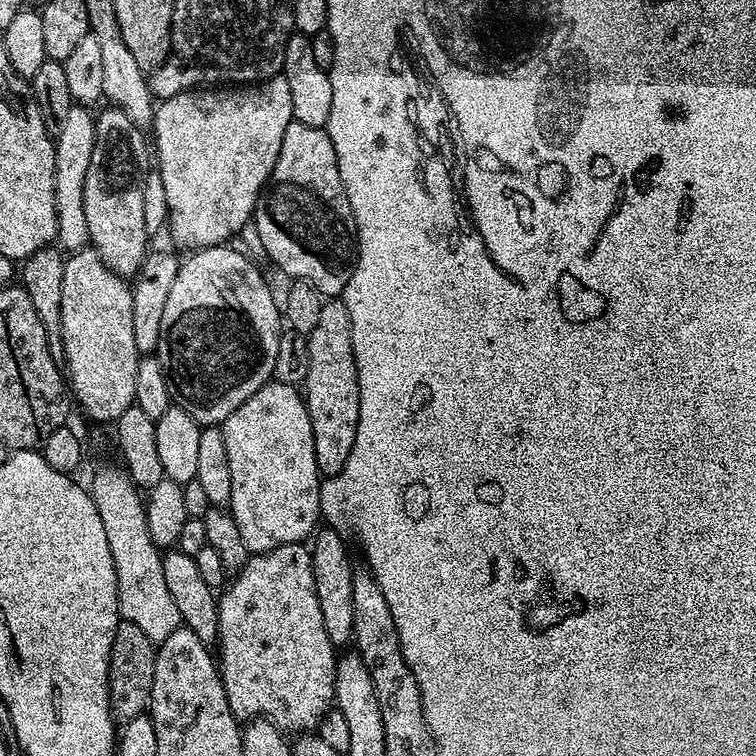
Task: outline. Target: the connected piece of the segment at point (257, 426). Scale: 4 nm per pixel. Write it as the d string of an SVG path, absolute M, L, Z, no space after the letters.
M269 382L262 385L234 410L234 414L224 419L222 431L226 459L230 461L230 511L234 522L238 522L242 542L246 542L249 553L269 552L278 546L307 541L317 527L316 520L321 519L322 477L314 458L314 434L301 389L295 384Z

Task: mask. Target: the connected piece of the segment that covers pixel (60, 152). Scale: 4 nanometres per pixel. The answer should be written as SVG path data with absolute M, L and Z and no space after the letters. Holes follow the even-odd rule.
M73 106L55 133L54 143L54 206L58 226L56 240L65 253L81 252L90 244L90 226L86 226L86 170L90 170L90 154L94 154L94 126L96 117L87 107ZM89 112L89 113L88 113Z

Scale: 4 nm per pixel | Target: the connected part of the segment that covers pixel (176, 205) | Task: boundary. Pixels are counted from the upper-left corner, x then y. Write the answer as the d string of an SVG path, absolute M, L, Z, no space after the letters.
M283 74L273 76L272 79L253 83L251 86L233 90L228 86L201 86L187 92L179 92L170 98L160 100L155 105L150 129L151 139L154 141L154 160L158 165L158 171L162 178L162 186L166 190L166 206L168 207L167 231L172 231L172 236L187 250L199 250L201 248L215 248L223 245L235 232L244 228L244 223L253 219L256 210L256 199L264 190L268 177L274 170L274 162L278 162L278 150L282 150L282 134L286 134L286 126L292 121L292 103L290 102L290 82L286 82Z

